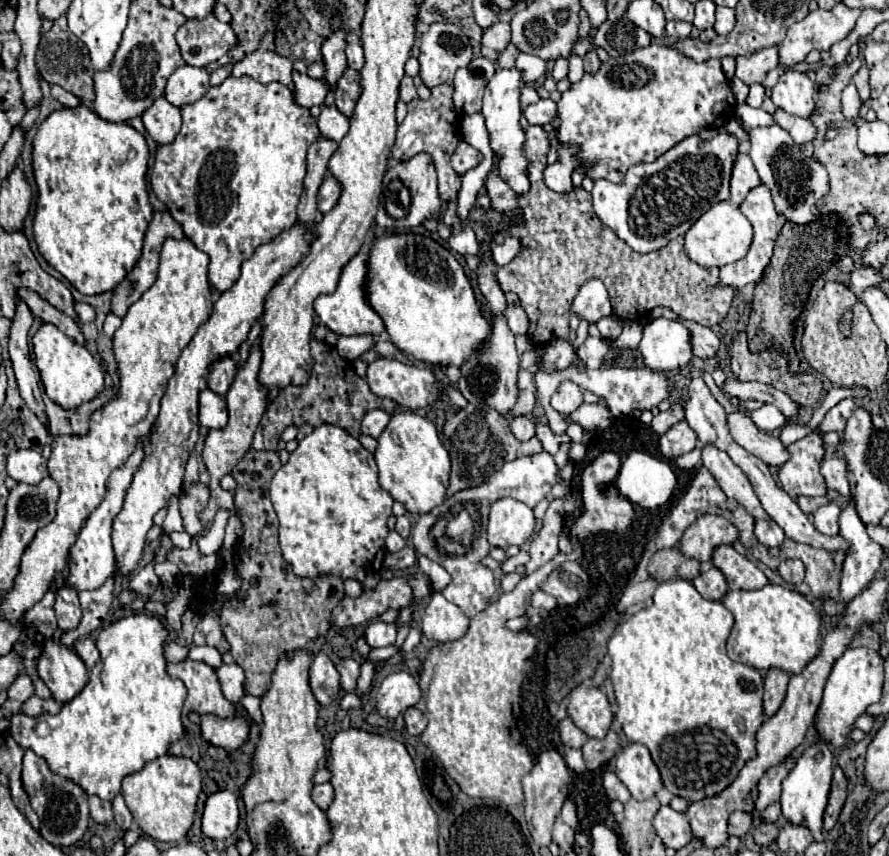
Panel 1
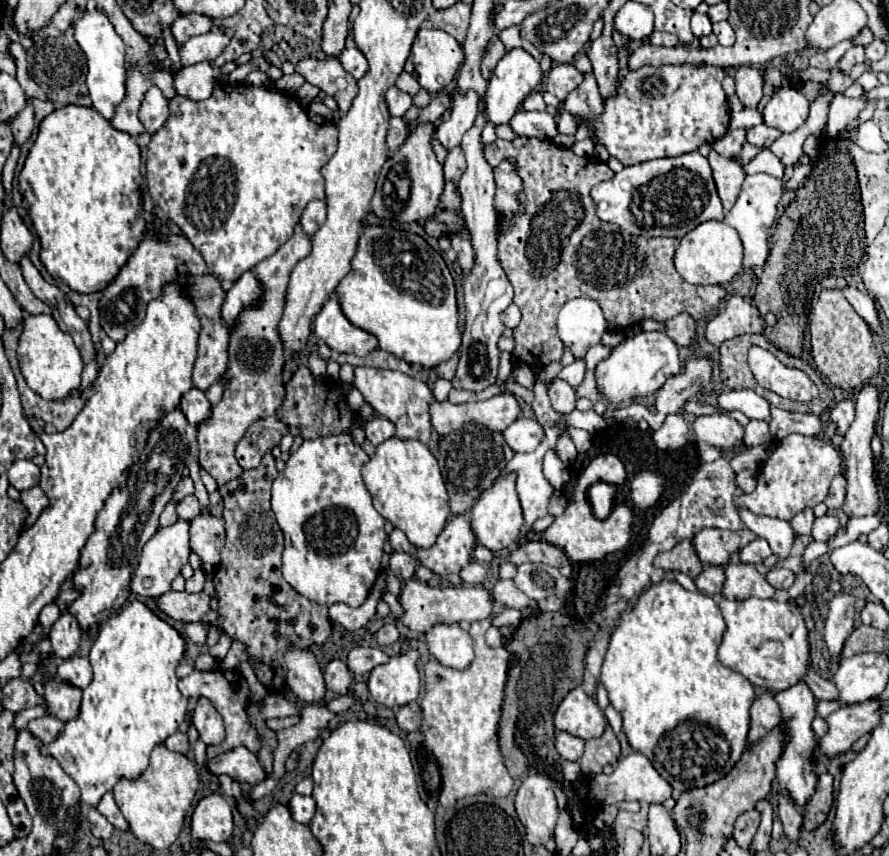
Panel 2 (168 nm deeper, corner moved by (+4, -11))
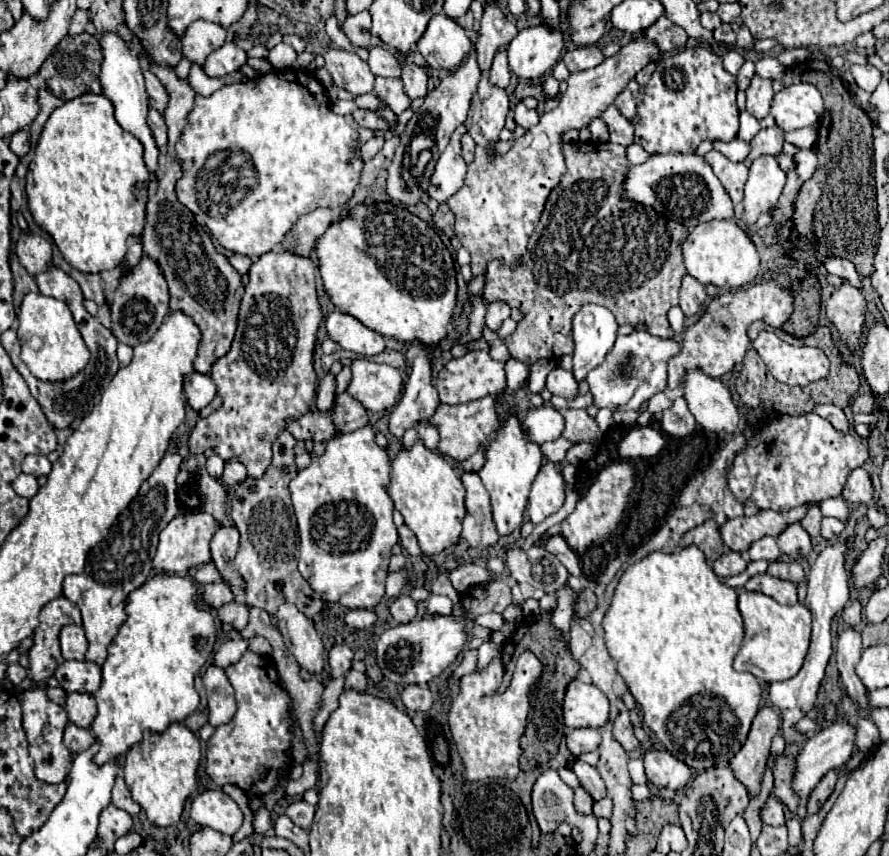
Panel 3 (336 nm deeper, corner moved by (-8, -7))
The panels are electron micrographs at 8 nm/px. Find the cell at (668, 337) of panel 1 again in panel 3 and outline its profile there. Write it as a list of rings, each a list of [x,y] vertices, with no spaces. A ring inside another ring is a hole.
[[[633,331],[631,335],[617,337],[605,361],[587,375],[593,405],[599,409],[607,407],[611,411],[639,411],[649,397],[667,387],[667,359],[677,351],[679,343],[675,339],[659,339],[645,331]]]

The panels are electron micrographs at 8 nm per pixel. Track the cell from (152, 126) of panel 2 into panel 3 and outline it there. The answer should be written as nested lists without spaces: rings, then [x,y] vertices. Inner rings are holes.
[[[143,69],[143,77],[145,77],[145,85],[147,85],[149,105],[155,107],[159,113],[163,113],[165,107],[167,107],[167,91],[165,91],[165,87],[161,85],[161,81],[149,69]]]

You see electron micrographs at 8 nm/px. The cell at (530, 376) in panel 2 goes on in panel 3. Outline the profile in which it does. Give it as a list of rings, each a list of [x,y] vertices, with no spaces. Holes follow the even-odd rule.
[[[509,359],[505,363],[505,371],[507,371],[507,389],[511,391],[518,391],[523,388],[527,380],[527,365],[523,365],[517,359]]]

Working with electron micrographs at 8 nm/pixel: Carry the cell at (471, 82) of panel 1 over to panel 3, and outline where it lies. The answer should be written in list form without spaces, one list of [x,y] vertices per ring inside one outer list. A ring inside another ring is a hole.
[[[463,125],[457,127],[457,131],[453,133],[447,149],[441,153],[441,157],[435,165],[435,173],[431,175],[427,193],[429,193],[431,199],[435,199],[439,203],[445,203],[447,197],[457,193],[463,185],[463,179],[465,179],[465,173],[467,173],[467,163],[461,157],[459,139],[465,131],[467,129]]]

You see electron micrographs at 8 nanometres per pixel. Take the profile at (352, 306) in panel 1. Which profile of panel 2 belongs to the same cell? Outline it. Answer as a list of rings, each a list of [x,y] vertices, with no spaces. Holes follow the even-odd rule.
[[[331,297],[315,315],[313,333],[317,339],[325,341],[333,351],[339,353],[353,353],[363,357],[377,349],[377,337],[365,329],[355,327],[345,317],[337,297]]]

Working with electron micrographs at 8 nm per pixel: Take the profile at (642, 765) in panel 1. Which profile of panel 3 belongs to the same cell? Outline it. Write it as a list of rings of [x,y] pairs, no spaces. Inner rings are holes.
[[[659,749],[647,751],[643,761],[645,761],[647,779],[655,787],[683,789],[687,785],[687,781],[691,779],[691,769],[665,749],[663,751],[659,751]]]

